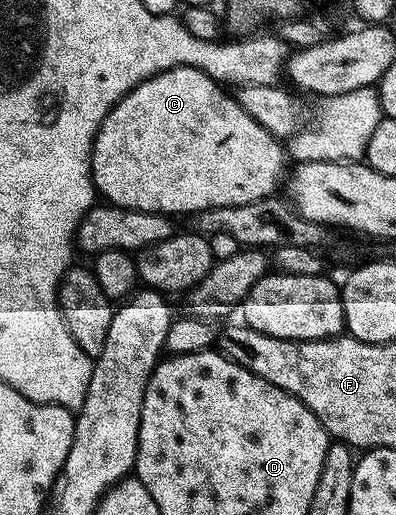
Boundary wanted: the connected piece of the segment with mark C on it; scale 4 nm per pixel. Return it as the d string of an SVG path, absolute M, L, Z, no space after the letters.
M172 68L161 72L157 76L144 80L139 86L135 86L123 99L109 111L103 118L103 122L97 131L97 137L93 139L93 153L91 154L91 174L93 175L93 187L96 195L106 204L114 204L117 208L130 208L131 210L143 210L144 212L190 212L196 214L208 208L222 208L223 206L243 206L247 202L264 200L272 197L277 188L277 183L282 183L287 172L285 160L287 152L282 141L271 135L232 95L228 96L226 89L217 81L212 80L203 70L198 68Z

